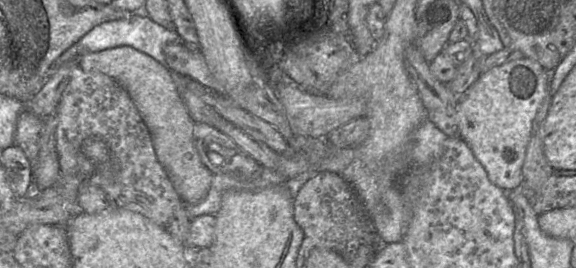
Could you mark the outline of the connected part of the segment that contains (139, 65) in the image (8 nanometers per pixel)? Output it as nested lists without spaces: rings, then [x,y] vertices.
[[[127,46],[85,53],[78,64],[85,72],[100,72],[111,77],[128,92],[149,130],[157,158],[182,201],[186,204],[202,202],[210,189],[213,173],[203,164],[196,149],[195,122],[169,71],[152,57]]]

